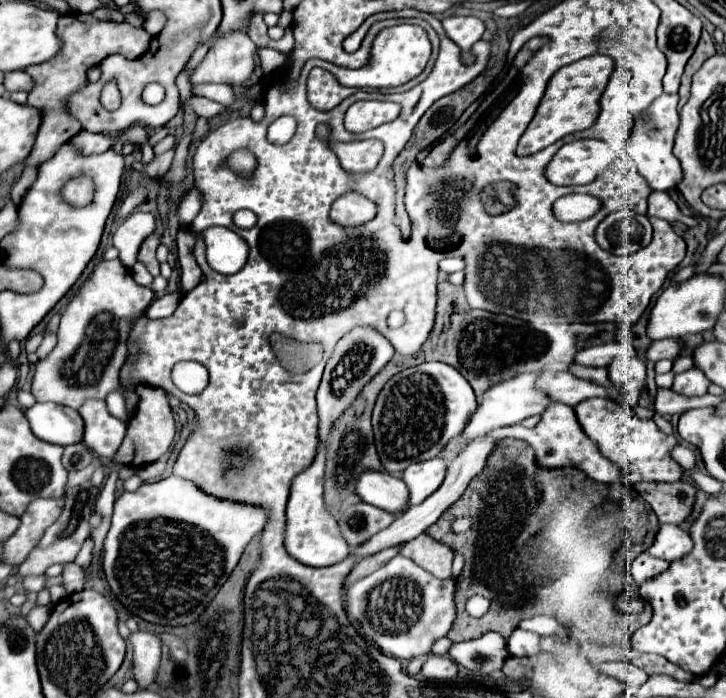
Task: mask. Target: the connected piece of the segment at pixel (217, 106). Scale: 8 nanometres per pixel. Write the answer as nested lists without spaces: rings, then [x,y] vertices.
[[[191,95],[185,103],[181,101],[181,105],[187,105],[191,111],[195,111],[199,117],[215,117],[219,115],[225,107],[221,103],[215,103],[215,101],[209,101],[205,97],[197,97],[197,95]]]

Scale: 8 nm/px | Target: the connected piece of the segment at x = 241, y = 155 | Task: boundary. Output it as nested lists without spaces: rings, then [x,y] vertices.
[[[239,149],[235,153],[231,153],[225,161],[225,167],[229,167],[231,171],[235,171],[241,177],[251,177],[255,167],[257,167],[257,159],[251,151],[247,149]]]

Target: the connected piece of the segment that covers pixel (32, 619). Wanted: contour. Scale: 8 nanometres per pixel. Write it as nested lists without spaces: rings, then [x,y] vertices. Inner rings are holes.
[[[35,607],[35,609],[27,615],[27,621],[29,621],[29,625],[31,625],[35,631],[41,631],[41,627],[45,627],[45,623],[47,623],[47,619],[49,619],[49,613],[51,613],[49,607]]]

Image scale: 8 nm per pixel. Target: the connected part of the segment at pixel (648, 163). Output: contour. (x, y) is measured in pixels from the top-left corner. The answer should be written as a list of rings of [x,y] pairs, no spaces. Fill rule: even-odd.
[[[663,93],[659,99],[653,101],[649,107],[649,119],[635,125],[633,135],[629,139],[629,157],[635,161],[639,173],[647,179],[649,187],[653,191],[667,191],[669,187],[675,187],[681,181],[681,165],[677,157],[673,155],[673,139],[679,127],[679,113],[677,113],[677,95]]]

